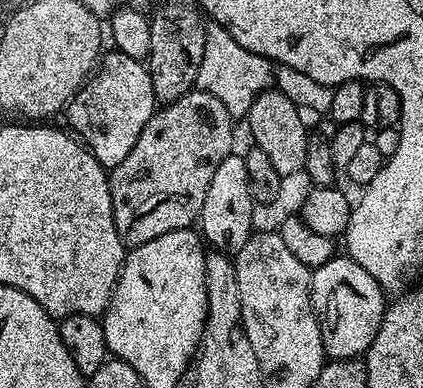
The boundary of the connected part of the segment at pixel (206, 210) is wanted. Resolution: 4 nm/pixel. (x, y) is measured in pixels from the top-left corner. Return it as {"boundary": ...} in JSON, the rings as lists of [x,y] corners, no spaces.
{"boundary":[[[232,153],[220,161],[216,173],[212,173],[212,185],[208,185],[208,193],[204,193],[200,216],[201,238],[219,253],[237,253],[255,230],[254,210],[256,204],[248,185],[248,165],[241,154]]]}

